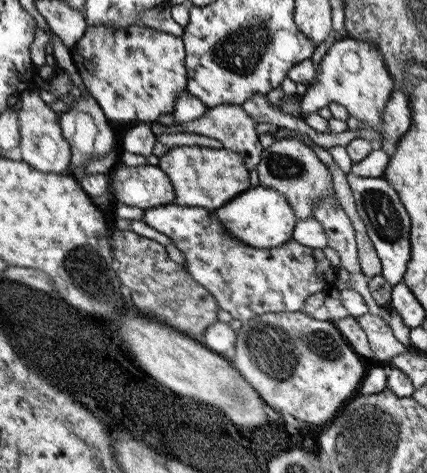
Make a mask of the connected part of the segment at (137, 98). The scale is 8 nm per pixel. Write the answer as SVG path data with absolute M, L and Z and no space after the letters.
M104 25L87 26L84 36L70 51L82 83L110 123L124 125L125 128L137 122L153 124L160 116L172 114L176 97L187 90L188 77L182 39L167 32L140 25L130 25L118 30Z

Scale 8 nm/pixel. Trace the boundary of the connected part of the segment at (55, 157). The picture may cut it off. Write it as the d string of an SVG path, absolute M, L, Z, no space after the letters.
M37 90L25 91L20 95L22 107L17 111L19 118L19 142L22 160L42 172L64 173L71 164L72 150L64 138L60 126L60 114L53 112Z

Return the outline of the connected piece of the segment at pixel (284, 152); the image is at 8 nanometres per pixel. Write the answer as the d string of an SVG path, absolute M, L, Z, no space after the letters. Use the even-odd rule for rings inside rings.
M296 138L280 139L264 148L257 166L259 184L275 188L283 194L298 219L313 216L313 206L322 199L338 199L333 189L333 178L310 146Z

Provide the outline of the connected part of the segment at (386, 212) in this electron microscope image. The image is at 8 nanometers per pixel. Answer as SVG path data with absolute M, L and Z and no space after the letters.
M354 173L347 174L347 181L354 195L355 205L359 217L366 226L366 233L377 250L378 258L382 263L381 275L393 287L403 282L408 261L411 257L411 242L409 241L411 223L408 211L402 204L397 192L382 176L378 178L364 178Z

